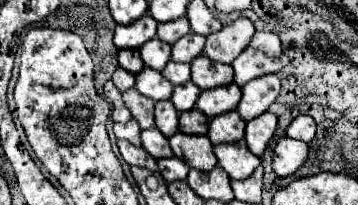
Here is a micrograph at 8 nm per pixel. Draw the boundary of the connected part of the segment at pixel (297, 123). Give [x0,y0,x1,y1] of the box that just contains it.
[287,115,317,143]

